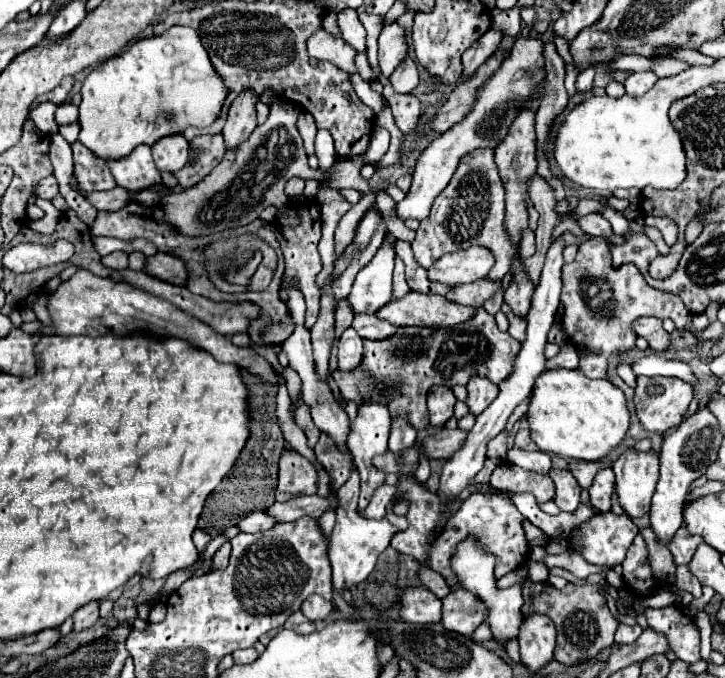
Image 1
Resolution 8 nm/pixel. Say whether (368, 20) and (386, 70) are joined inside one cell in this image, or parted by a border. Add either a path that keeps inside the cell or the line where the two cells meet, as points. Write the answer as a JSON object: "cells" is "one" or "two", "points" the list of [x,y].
{"cells":"two","points":[[378,68],[379,64],[377,61],[377,41],[380,37],[380,34],[382,33],[385,24]]}

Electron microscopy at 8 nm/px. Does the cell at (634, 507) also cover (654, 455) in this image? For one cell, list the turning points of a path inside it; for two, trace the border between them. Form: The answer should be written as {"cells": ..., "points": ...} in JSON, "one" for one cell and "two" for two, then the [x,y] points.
{"cells":"one","points":[[644,463]]}

